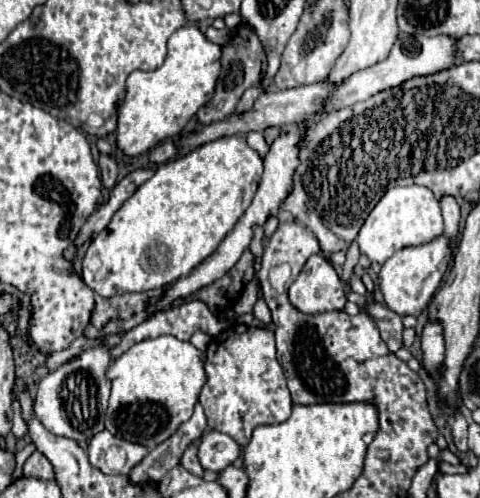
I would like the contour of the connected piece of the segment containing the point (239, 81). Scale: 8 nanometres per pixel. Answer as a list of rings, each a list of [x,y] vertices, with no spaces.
[[[241,20],[235,28],[233,28],[233,34],[231,34],[231,40],[221,46],[221,74],[217,78],[217,86],[215,86],[215,94],[213,98],[197,112],[197,120],[201,124],[211,124],[211,122],[219,122],[219,120],[227,120],[233,112],[235,112],[235,106],[241,98],[241,94],[255,86],[259,80],[261,80],[261,66],[267,66],[267,58],[265,58],[265,50],[253,30],[251,24],[247,24],[245,20]]]

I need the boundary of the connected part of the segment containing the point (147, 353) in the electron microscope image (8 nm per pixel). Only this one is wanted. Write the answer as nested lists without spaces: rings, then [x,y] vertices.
[[[157,336],[131,346],[123,356],[113,360],[107,370],[111,396],[105,412],[105,428],[113,436],[149,450],[159,446],[191,418],[199,392],[207,380],[203,360],[205,354],[201,350],[175,336]]]

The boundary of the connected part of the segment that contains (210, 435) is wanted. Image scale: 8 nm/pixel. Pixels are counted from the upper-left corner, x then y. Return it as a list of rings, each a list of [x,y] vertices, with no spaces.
[[[209,430],[203,434],[199,440],[199,460],[205,470],[215,470],[221,472],[223,468],[231,466],[241,454],[239,444],[217,430]]]

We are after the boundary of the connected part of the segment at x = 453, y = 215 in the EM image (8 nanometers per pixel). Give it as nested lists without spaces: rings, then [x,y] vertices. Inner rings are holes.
[[[441,196],[439,198],[443,220],[445,220],[445,236],[449,240],[449,246],[457,246],[457,236],[459,236],[459,220],[461,220],[461,206],[453,196]]]

